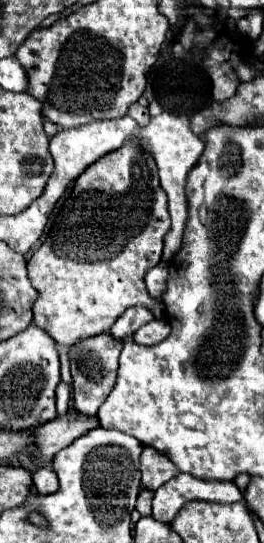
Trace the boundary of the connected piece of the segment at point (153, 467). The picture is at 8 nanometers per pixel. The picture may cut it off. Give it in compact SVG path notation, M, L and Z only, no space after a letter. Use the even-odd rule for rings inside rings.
M145 447L141 453L141 473L143 473L143 487L155 491L175 475L179 475L179 469L173 467L173 461L159 453L153 447Z

